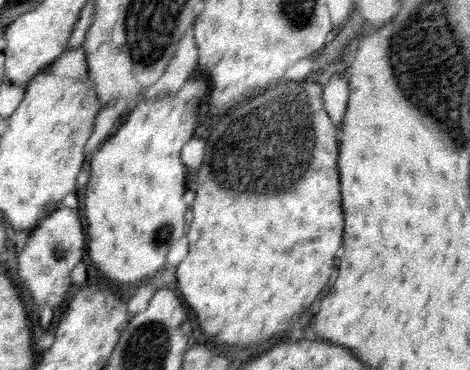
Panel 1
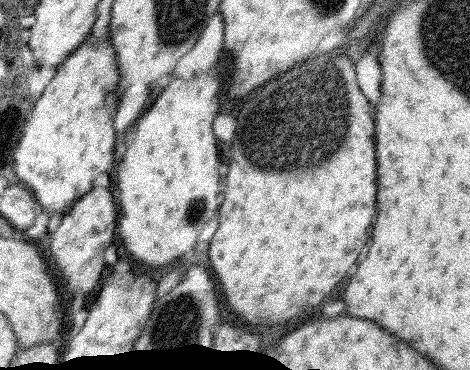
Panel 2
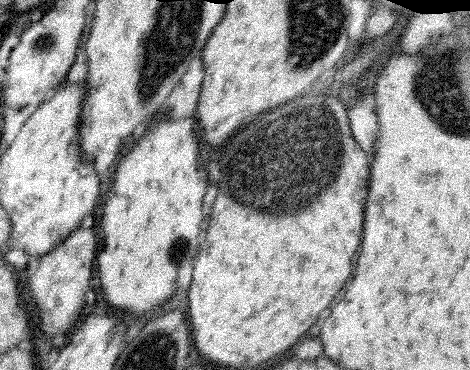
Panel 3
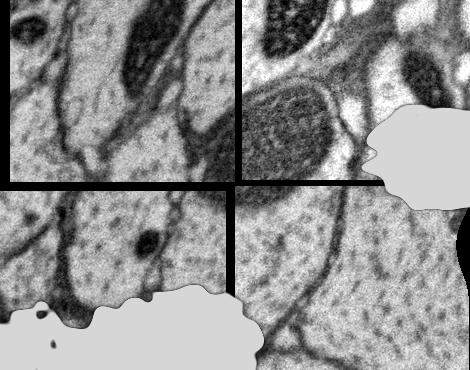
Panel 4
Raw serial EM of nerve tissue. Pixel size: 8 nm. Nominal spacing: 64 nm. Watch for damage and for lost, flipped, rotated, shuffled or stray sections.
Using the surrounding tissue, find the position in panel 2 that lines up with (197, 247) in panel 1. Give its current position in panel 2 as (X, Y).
(230, 219)

